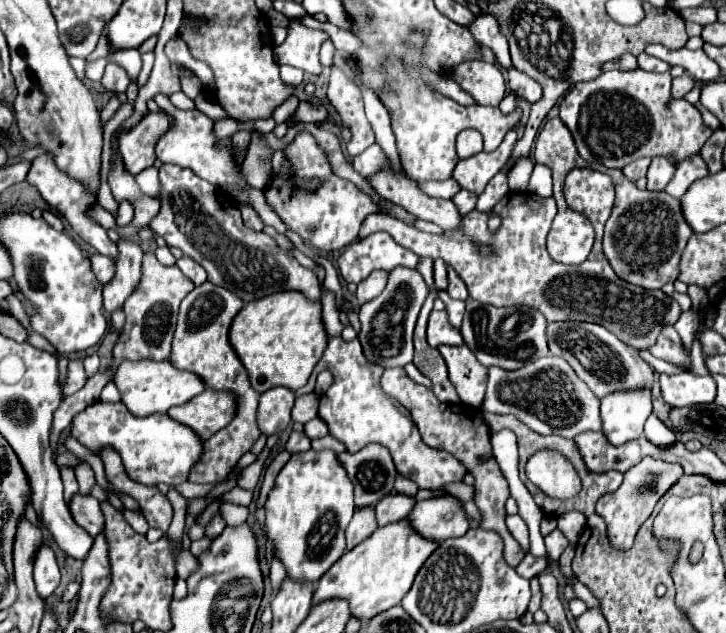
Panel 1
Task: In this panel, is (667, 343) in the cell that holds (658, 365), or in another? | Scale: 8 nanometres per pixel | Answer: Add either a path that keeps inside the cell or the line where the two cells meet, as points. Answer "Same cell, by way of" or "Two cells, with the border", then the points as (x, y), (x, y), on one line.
Two cells, with the border (649, 349), (649, 351), (652, 353), (652, 356), (655, 356), (656, 358), (662, 360), (667, 360), (668, 362), (670, 362), (670, 364), (684, 367)

